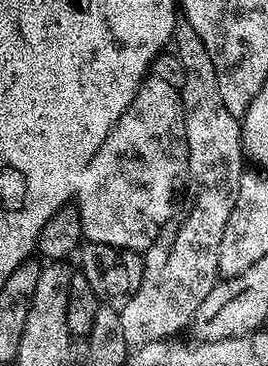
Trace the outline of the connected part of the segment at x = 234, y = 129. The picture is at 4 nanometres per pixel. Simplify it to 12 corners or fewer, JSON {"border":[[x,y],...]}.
{"border":[[175,32],[189,179],[185,216],[143,253],[120,308],[130,348],[180,336],[219,282],[246,170],[207,49]]}

